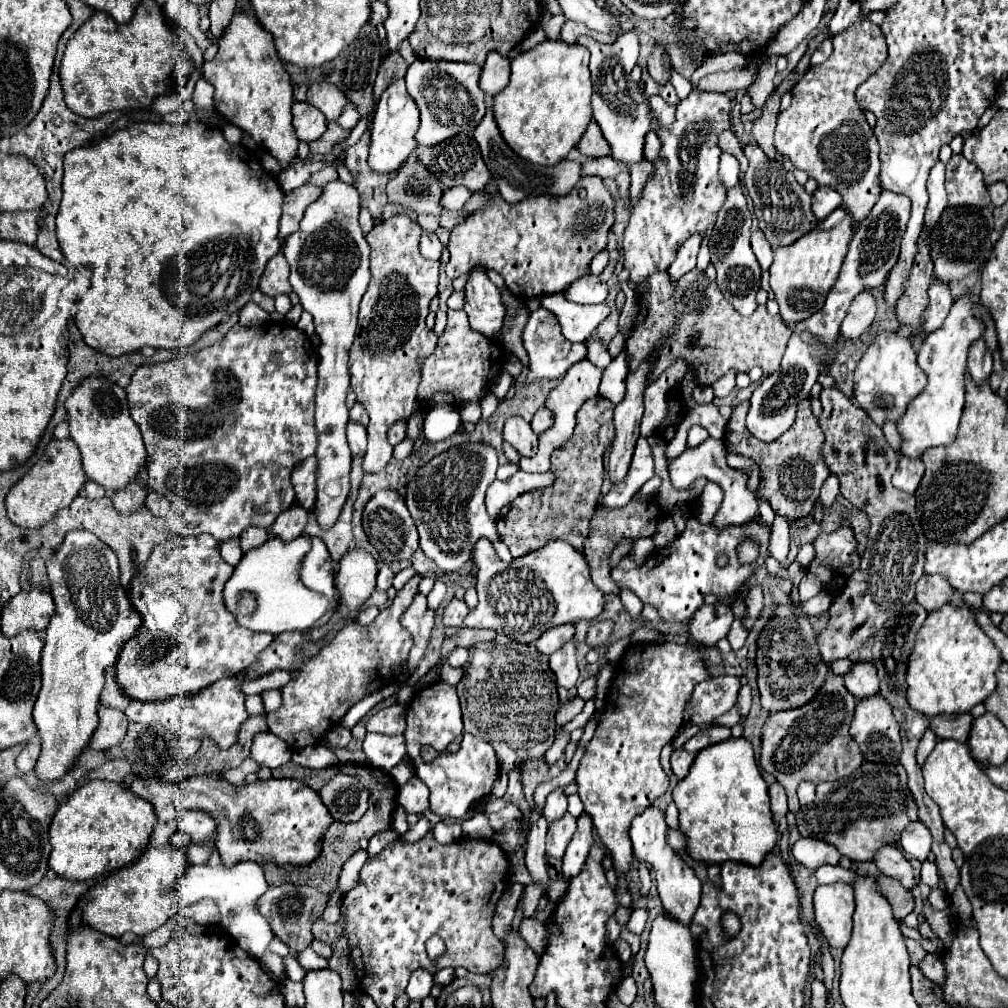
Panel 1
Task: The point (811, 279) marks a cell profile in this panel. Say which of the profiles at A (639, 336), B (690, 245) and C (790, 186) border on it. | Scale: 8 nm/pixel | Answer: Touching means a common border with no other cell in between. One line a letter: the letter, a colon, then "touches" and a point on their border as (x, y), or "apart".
A: touches (784, 321)
B: apart
C: touches (798, 239)

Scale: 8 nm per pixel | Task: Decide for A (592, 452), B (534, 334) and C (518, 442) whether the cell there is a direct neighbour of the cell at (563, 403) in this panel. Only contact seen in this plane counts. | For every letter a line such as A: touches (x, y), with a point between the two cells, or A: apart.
A: touches (556, 450)
B: touches (569, 368)
C: touches (535, 452)

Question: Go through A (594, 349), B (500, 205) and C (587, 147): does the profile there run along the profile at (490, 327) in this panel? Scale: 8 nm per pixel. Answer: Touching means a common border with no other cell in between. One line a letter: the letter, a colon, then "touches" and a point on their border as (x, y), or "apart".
A: apart
B: touches (479, 265)
C: apart

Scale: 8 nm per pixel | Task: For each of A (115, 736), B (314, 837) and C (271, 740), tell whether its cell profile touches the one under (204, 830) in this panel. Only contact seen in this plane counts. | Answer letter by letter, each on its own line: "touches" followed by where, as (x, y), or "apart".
A: apart
B: touches (205, 813)
C: apart

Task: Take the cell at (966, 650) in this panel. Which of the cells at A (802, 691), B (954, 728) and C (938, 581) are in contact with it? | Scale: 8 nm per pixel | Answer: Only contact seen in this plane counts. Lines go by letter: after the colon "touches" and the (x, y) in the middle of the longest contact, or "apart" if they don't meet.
A: apart
B: touches (950, 714)
C: touches (939, 608)

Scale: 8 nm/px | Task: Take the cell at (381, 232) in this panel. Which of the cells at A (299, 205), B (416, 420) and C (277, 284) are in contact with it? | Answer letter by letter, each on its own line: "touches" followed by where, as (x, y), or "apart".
A: apart
B: touches (418, 376)
C: apart

